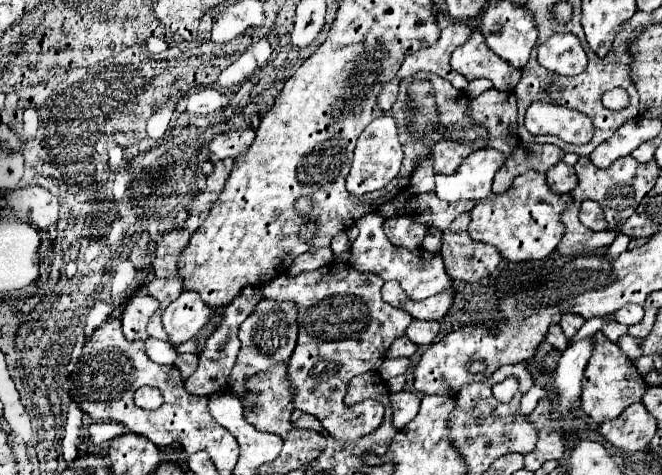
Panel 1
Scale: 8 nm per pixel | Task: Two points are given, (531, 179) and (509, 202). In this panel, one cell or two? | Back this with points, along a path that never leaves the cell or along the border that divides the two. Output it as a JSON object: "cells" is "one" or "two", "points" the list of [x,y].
{"cells":"one","points":[[519,191]]}

